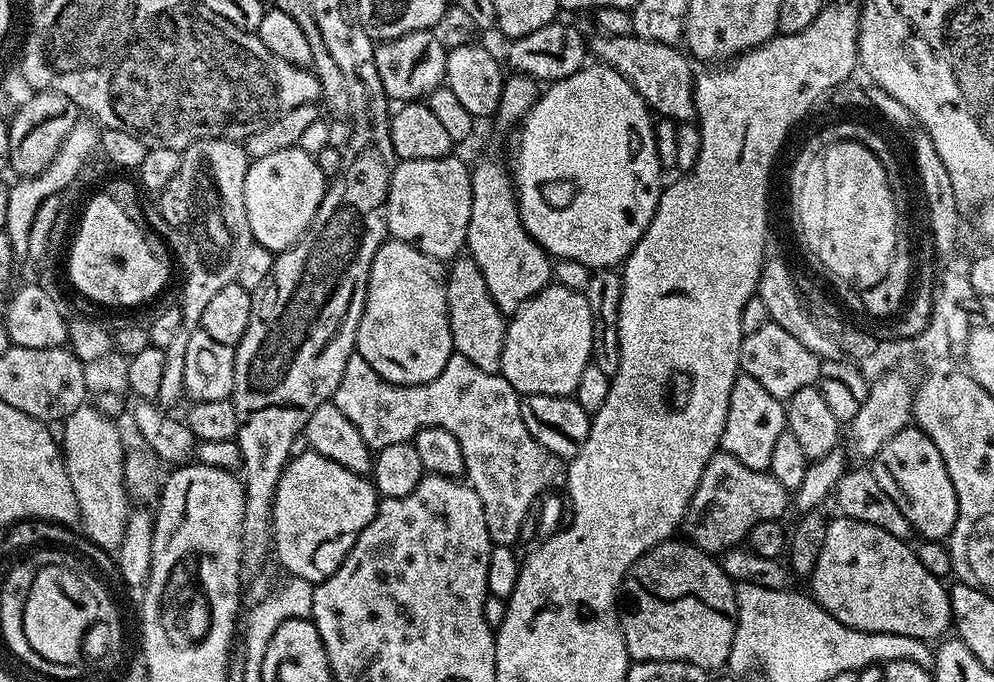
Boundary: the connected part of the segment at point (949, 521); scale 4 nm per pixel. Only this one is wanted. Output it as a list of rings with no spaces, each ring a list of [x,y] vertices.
[[[909,426],[894,434],[892,438],[870,461],[874,478],[878,478],[878,486],[894,498],[894,506],[906,514],[906,522],[910,522],[913,533],[925,540],[943,541],[951,536],[952,527],[958,518],[958,498],[954,494],[954,482],[950,482],[950,474],[946,470],[946,462],[942,462],[942,454],[938,454],[938,446],[920,428]]]

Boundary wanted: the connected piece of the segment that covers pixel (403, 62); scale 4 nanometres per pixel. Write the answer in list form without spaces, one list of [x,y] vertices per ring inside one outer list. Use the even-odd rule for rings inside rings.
[[[425,30],[377,43],[374,66],[378,66],[378,78],[382,78],[389,101],[416,102],[444,84],[447,57],[448,49],[432,30]]]

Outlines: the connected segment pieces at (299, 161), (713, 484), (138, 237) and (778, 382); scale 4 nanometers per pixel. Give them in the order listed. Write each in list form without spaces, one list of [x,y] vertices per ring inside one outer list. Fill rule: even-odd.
[[[299,146],[266,154],[248,166],[245,186],[246,213],[253,241],[273,254],[291,248],[310,226],[324,197],[326,179],[316,165],[316,157]]]
[[[717,450],[710,462],[706,462],[706,470],[702,470],[702,478],[690,498],[682,532],[703,552],[723,554],[741,547],[758,522],[780,520],[787,508],[790,508],[789,489],[784,488],[771,472],[754,470],[738,462],[734,454]]]
[[[106,194],[94,197],[85,206],[84,213],[81,216],[79,213],[71,244],[68,276],[86,299],[99,306],[105,306],[109,301],[133,301],[137,306],[143,306],[163,290],[168,280],[167,263],[149,249],[145,229],[130,222],[126,210]]]
[[[766,323],[758,326],[754,334],[745,336],[740,343],[740,372],[745,376],[754,378],[761,386],[766,386],[774,398],[781,402],[787,402],[798,390],[811,388],[819,381],[821,359],[802,342],[795,340],[787,330],[782,330],[782,326],[774,323]]]

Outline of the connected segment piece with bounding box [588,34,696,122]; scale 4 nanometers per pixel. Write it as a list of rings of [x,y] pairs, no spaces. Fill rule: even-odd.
[[[596,34],[596,37],[589,39],[588,48],[591,55],[593,52],[595,55],[593,57],[597,61],[604,63],[609,68],[618,70],[624,78],[631,82],[657,117],[677,122],[695,121],[694,90],[696,89],[696,78],[694,67],[692,68],[693,61],[677,45],[650,42],[635,34],[631,36]]]

